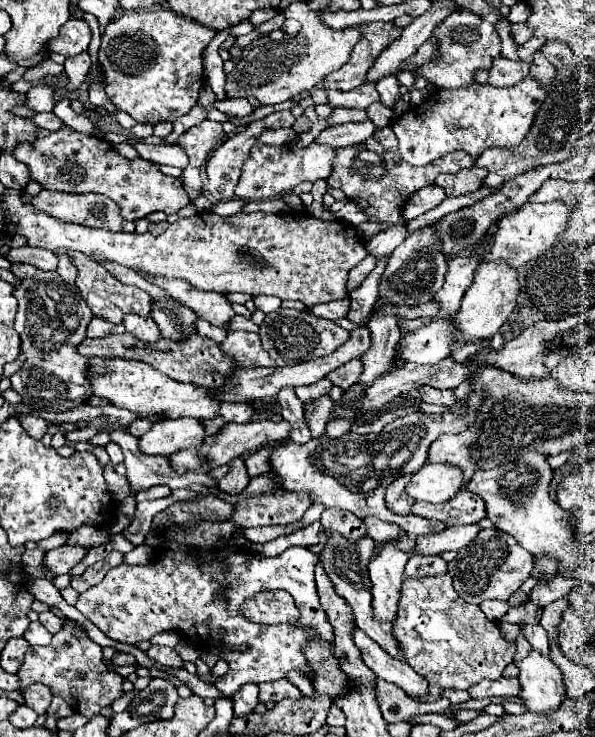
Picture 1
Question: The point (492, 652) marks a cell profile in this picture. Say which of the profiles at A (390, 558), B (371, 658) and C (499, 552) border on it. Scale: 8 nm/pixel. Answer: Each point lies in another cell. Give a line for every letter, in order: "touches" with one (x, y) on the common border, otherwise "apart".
A: touches (399, 601)
B: touches (421, 676)
C: touches (457, 591)

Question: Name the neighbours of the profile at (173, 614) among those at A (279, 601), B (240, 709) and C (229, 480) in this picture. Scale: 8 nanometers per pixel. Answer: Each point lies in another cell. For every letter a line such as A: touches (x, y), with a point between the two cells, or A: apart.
A: touches (275, 623)
B: touches (244, 686)
C: apart

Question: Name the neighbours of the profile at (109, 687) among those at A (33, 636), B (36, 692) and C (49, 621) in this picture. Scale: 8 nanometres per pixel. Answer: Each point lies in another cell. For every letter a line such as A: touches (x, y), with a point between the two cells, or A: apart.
A: touches (44, 645)
B: touches (40, 683)
C: touches (61, 626)

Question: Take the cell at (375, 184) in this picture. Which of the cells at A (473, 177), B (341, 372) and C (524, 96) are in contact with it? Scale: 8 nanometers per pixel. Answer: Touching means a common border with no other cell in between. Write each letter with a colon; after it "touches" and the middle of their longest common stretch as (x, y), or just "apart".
A: touches (452, 171)
B: apart
C: touches (428, 162)

